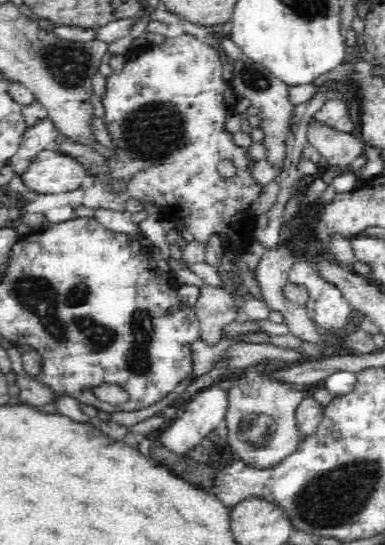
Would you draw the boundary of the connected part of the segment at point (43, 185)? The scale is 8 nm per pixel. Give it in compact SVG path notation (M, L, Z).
M54 149L42 151L22 171L22 181L32 193L72 193L80 189L88 171L70 155L62 155Z

